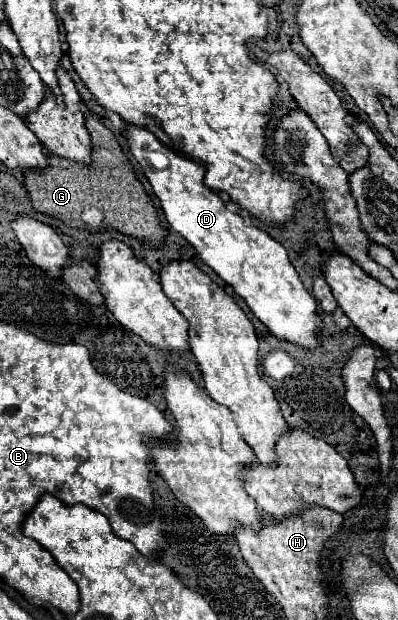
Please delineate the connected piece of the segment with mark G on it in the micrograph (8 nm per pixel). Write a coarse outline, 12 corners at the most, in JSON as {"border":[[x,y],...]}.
{"border":[[91,111],[91,167],[49,155],[27,171],[33,209],[161,247],[161,227],[115,135]]}

